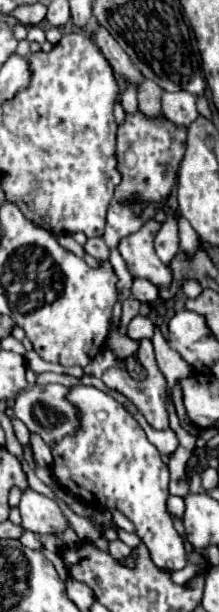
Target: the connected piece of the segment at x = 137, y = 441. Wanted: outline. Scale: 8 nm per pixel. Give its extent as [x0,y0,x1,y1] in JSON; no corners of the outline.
[50,386,188,570]

